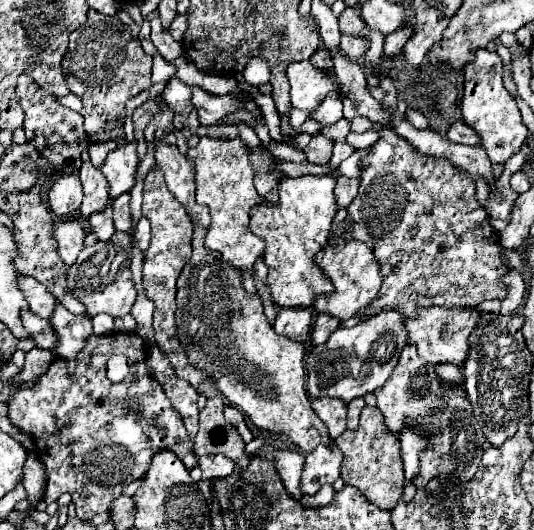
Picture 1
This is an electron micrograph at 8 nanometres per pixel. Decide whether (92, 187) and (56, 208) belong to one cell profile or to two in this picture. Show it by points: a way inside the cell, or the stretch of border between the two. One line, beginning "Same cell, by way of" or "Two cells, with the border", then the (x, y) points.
Two cells, with the border (77, 173), (78, 177), (80, 178), (80, 183), (82, 184), (84, 194), (84, 198), (82, 204), (80, 205), (80, 211), (78, 214)

